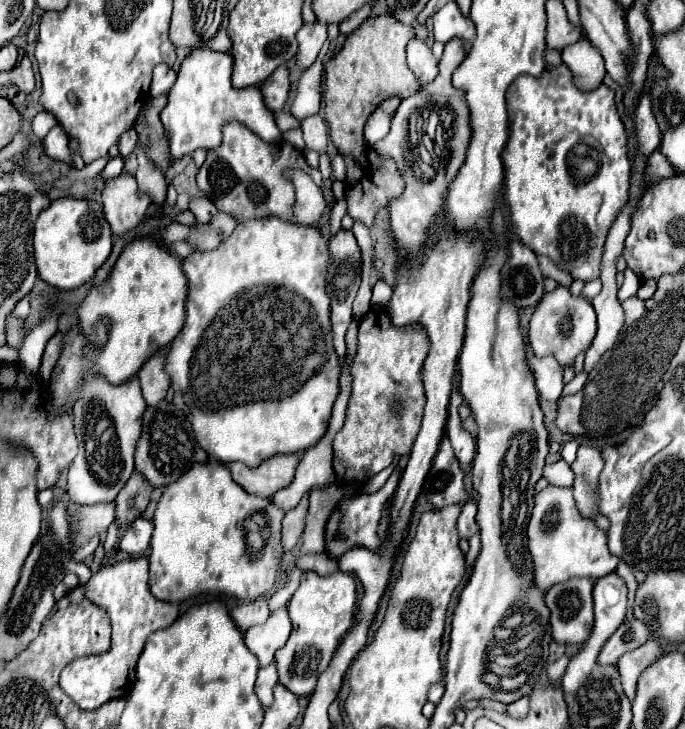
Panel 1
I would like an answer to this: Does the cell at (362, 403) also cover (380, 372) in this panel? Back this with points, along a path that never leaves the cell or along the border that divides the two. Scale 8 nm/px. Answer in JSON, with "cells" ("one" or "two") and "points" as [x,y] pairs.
{"cells":"one","points":[[367,397]]}

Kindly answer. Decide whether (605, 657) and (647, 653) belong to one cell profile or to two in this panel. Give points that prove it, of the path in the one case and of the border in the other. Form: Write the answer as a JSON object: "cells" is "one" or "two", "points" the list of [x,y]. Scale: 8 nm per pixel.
{"cells":"two","points":[[617,665],[618,660],[624,654],[639,648],[652,636]]}

